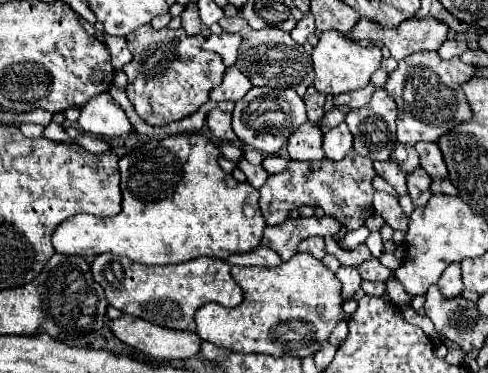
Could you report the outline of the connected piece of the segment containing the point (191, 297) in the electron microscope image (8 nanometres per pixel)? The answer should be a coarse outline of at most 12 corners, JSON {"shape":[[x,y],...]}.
{"shape":[[102,253],[94,281],[108,303],[192,331],[210,301],[236,307],[230,265],[198,257],[150,267]]}

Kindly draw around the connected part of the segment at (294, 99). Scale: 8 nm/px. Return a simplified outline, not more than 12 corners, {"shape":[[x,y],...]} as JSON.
{"shape":[[252,87],[232,111],[236,137],[276,155],[306,123],[292,89]]}

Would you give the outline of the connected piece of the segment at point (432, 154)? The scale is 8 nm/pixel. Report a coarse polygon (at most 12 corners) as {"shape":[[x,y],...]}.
{"shape":[[416,143],[420,165],[432,177],[448,177],[434,143]]}

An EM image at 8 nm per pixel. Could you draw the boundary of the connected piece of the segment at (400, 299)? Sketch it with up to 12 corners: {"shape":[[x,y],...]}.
{"shape":[[386,281],[386,293],[398,307],[408,307],[412,297],[404,291],[402,283]]}

